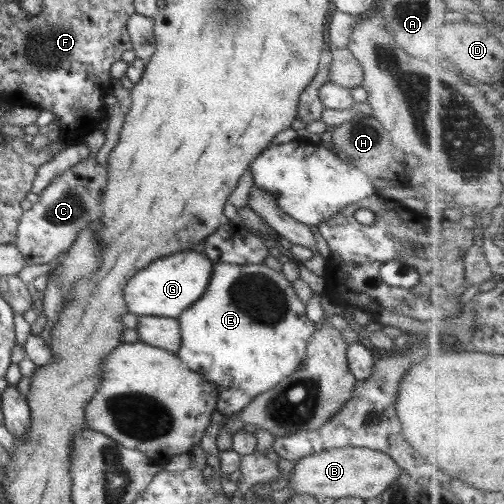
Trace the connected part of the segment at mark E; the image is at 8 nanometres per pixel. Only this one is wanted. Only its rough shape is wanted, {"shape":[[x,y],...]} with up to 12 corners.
{"shape":[[213,263],[176,319],[221,418],[305,358],[315,324],[263,263]]}

